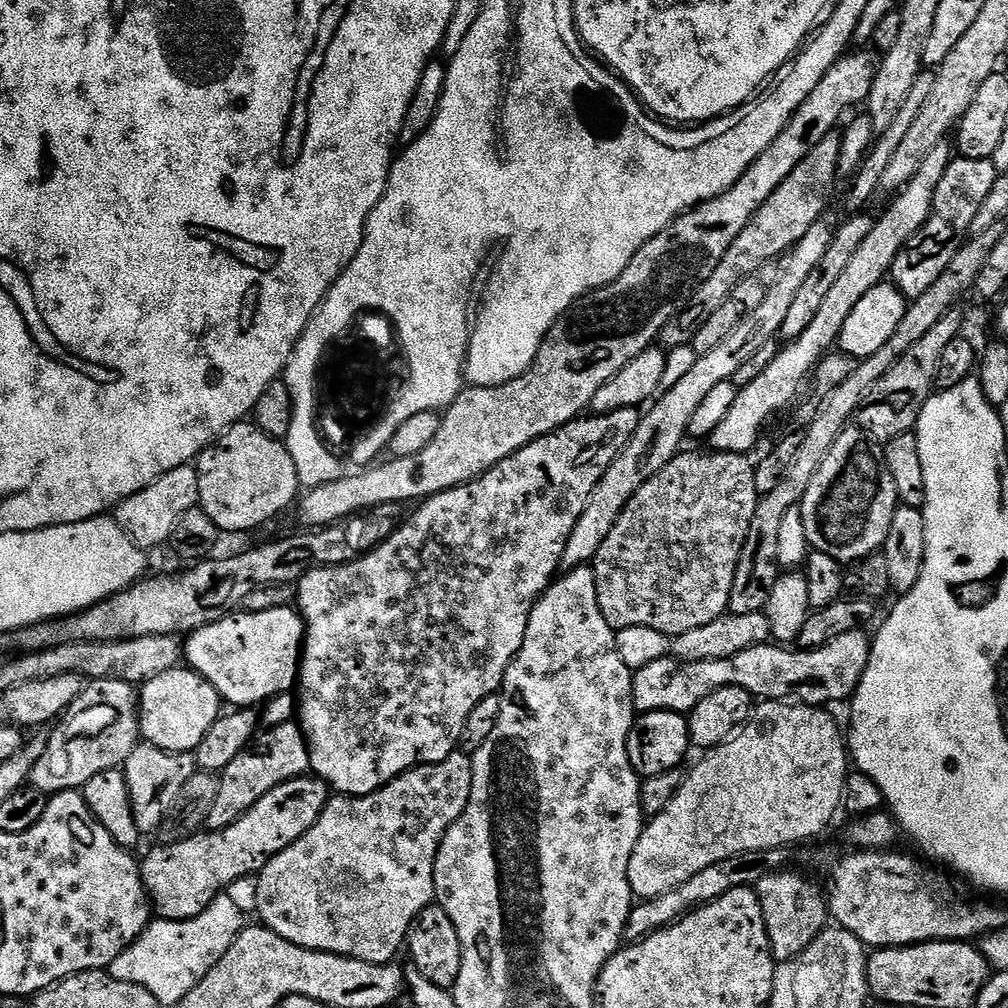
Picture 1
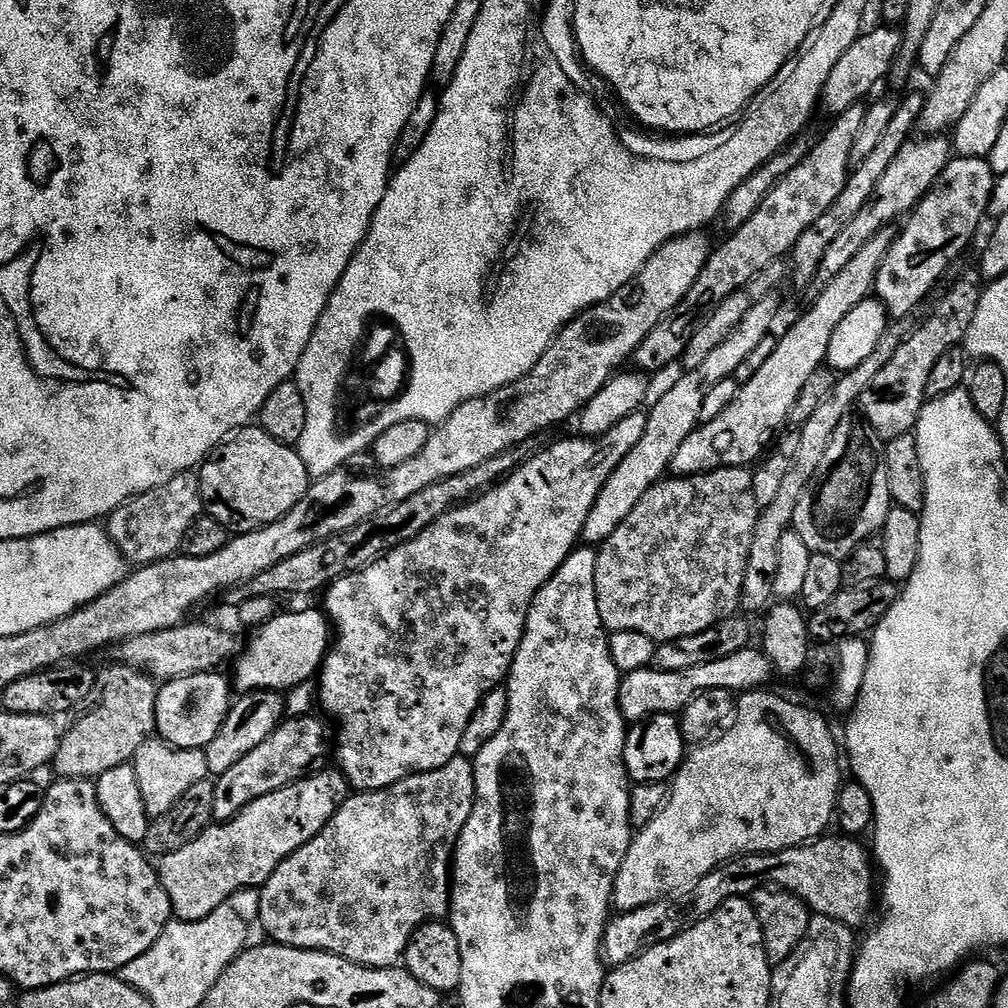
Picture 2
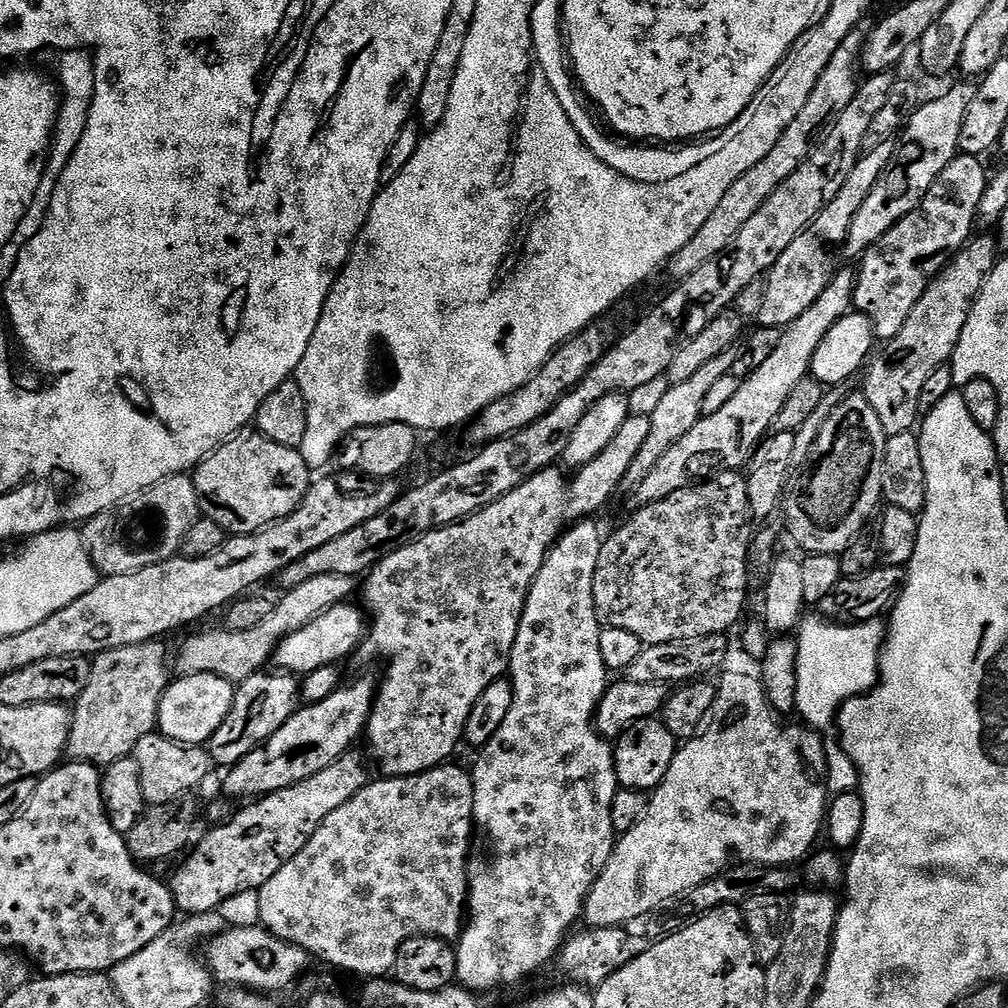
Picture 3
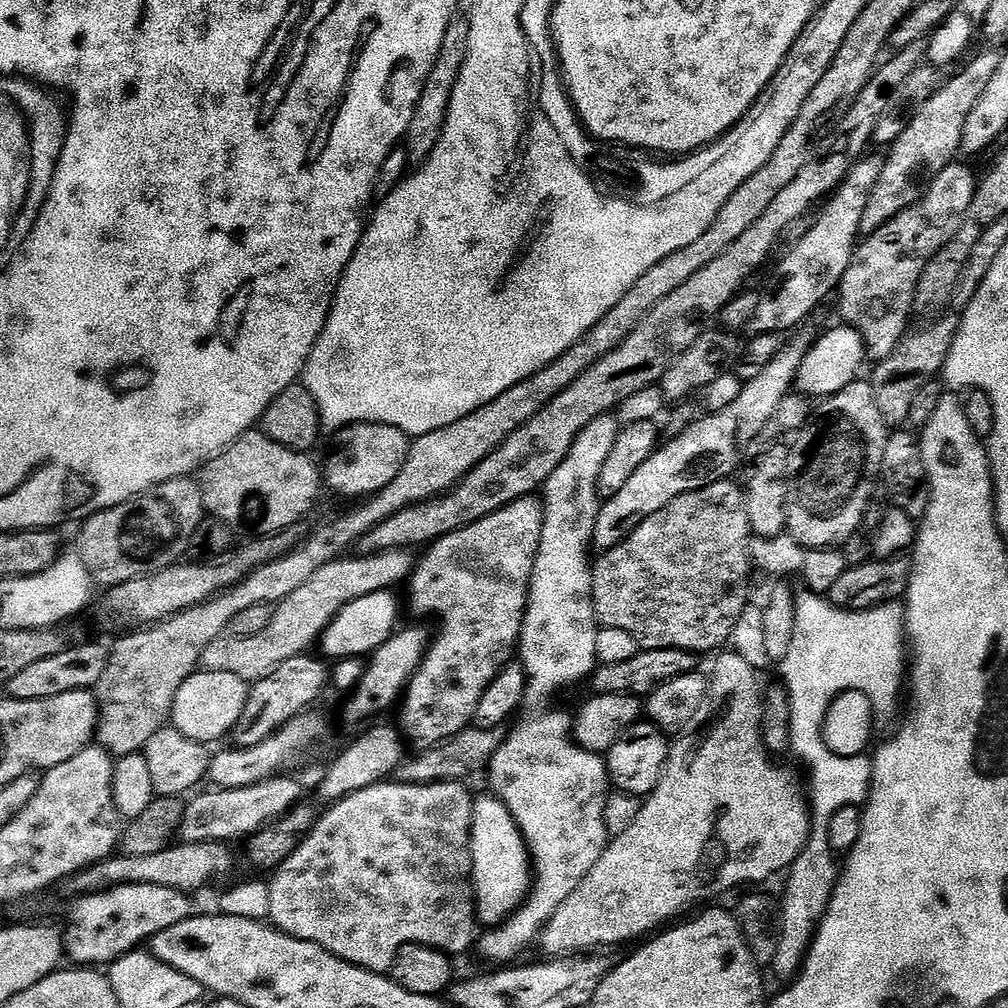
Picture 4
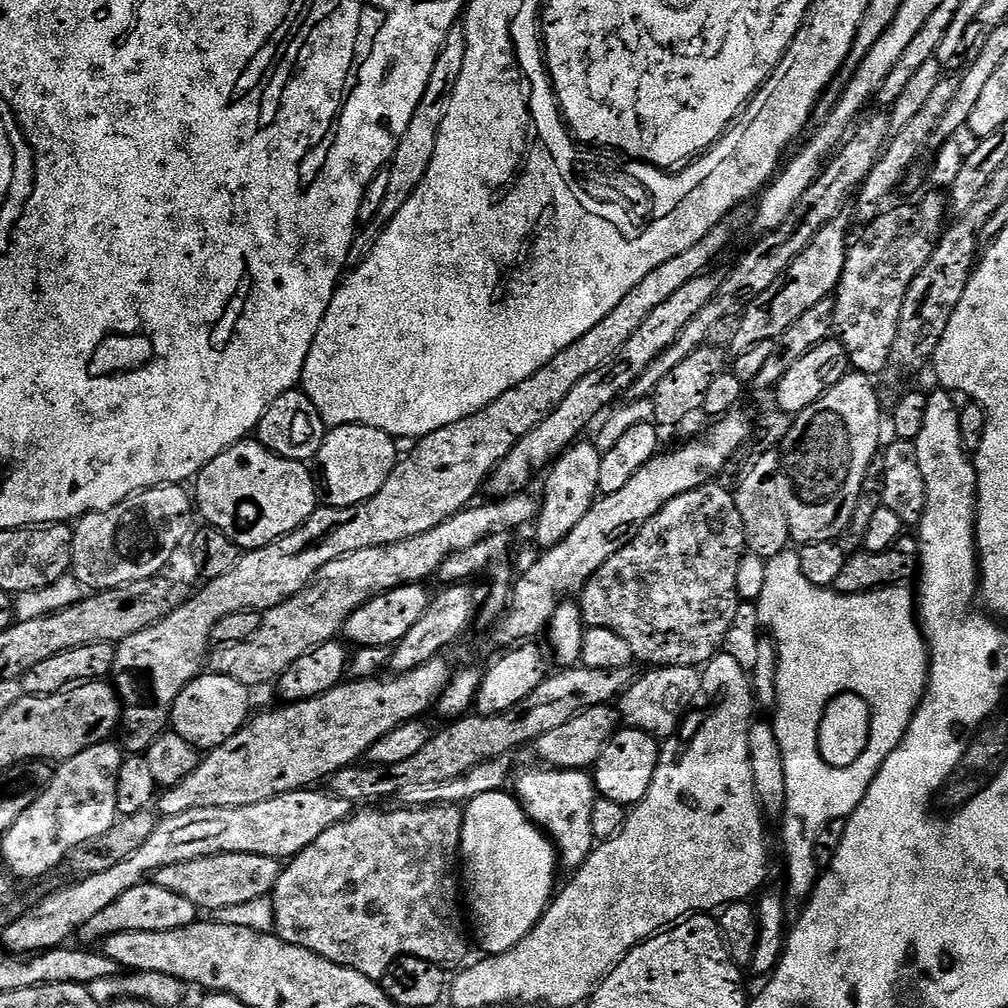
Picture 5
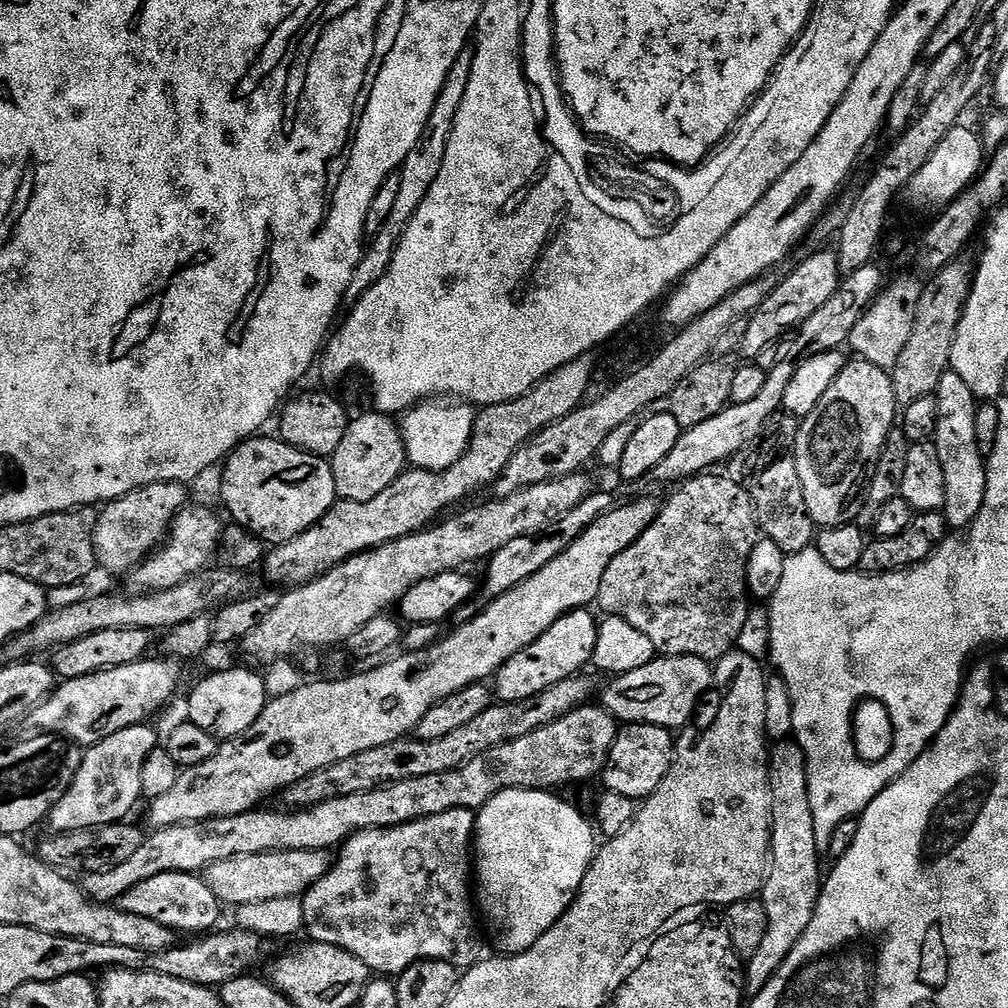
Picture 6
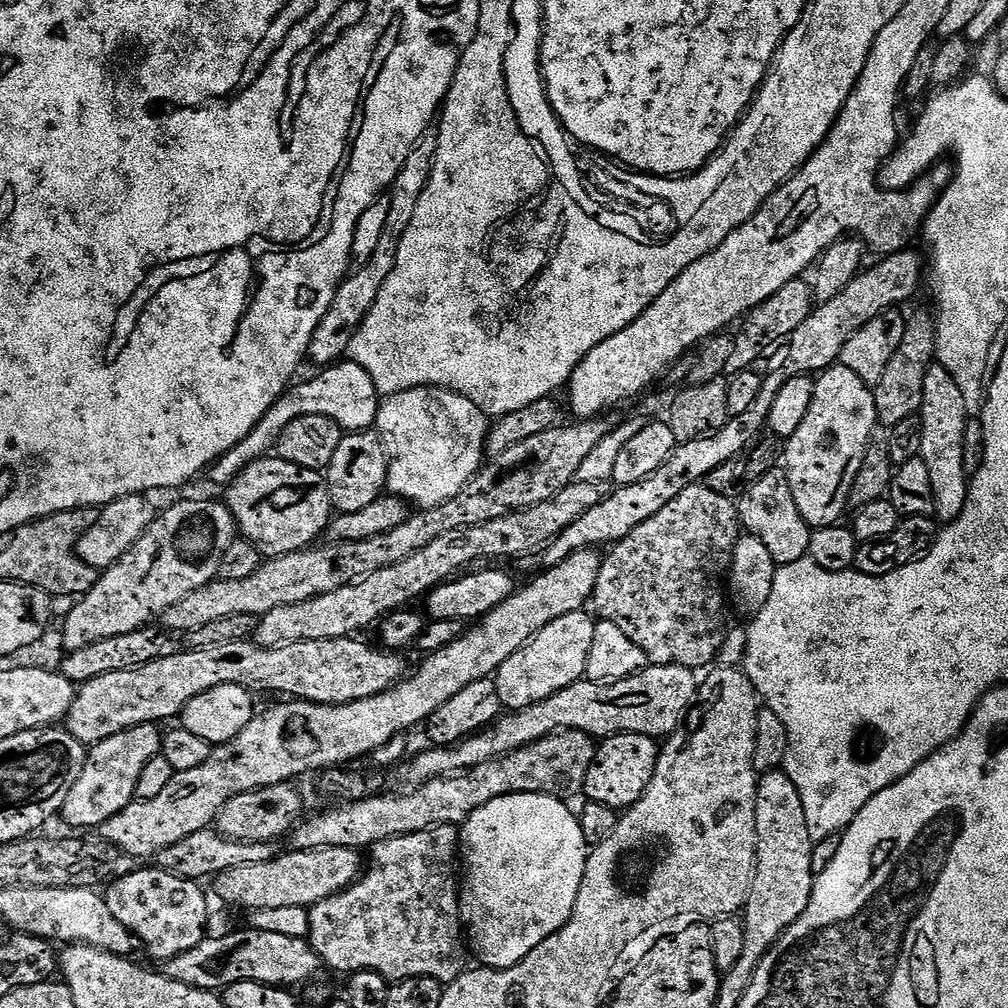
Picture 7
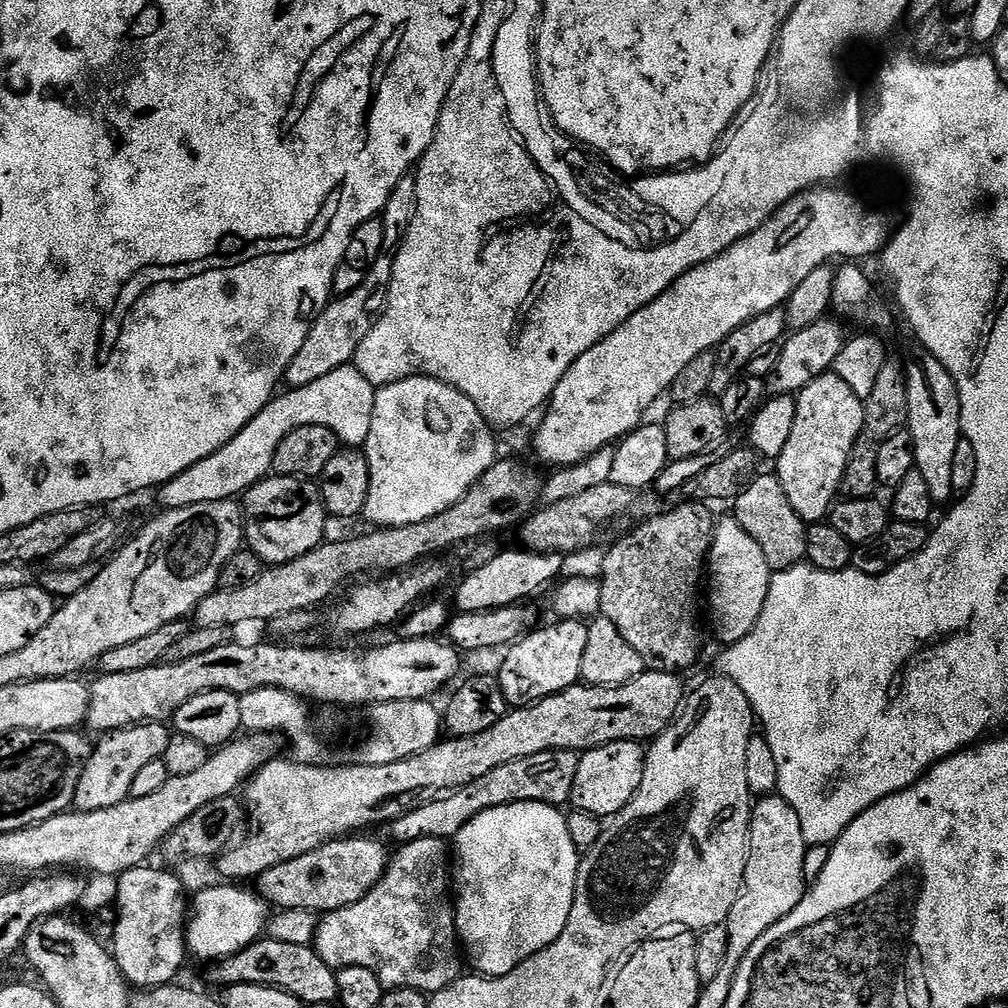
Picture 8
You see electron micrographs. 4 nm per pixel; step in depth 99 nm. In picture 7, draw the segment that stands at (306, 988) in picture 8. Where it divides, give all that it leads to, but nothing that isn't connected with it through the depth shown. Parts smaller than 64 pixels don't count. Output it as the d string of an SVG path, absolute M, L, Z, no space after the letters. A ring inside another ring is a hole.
M251 926L245 927L245 929L245 932L232 932L229 936L209 935L202 942L198 942L198 946L163 961L162 971L164 975L174 982L182 982L191 988L215 993L234 986L234 982L258 982L259 984L269 984L271 988L292 990L295 989L295 984L304 986L319 977L316 975L319 974L320 968L322 969L322 961L307 939L286 937L283 934L271 933Z

